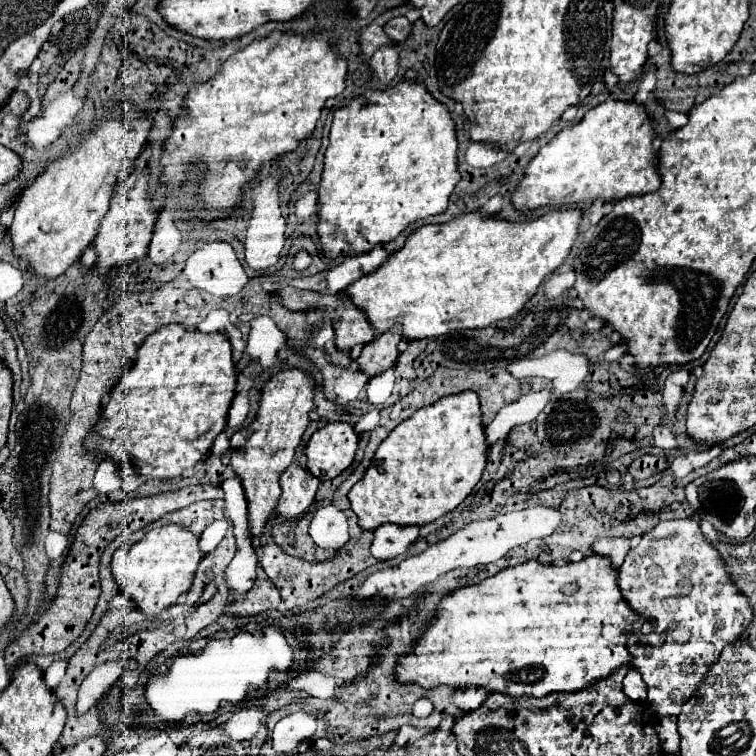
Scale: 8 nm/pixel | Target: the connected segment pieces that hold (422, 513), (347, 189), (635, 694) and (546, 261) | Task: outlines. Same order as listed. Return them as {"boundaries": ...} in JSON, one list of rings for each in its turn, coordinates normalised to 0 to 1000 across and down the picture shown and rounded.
{"boundaries":[[[[626,517],[594,522],[562,541],[554,541],[546,552],[536,554],[515,573],[515,578],[499,591],[480,634],[475,634],[464,644],[462,663],[464,673],[475,684],[475,697],[483,702],[496,702],[509,692],[560,697],[578,684],[599,676],[610,663],[615,663],[615,657],[636,634],[636,626],[644,615],[644,597],[647,591],[642,589],[634,525]]],[[[528,107],[520,118],[509,120],[488,120],[483,128],[470,128],[459,142],[443,144],[440,149],[440,165],[435,176],[435,194],[430,200],[430,221],[422,242],[422,295],[419,295],[419,311],[425,319],[425,335],[435,343],[446,343],[448,337],[478,337],[480,332],[488,335],[496,324],[501,321],[515,321],[520,319],[541,295],[565,290],[570,284],[581,284],[591,276],[594,258],[599,247],[607,242],[607,229],[604,229],[604,184],[602,184],[602,163],[581,134],[573,131],[573,126],[562,118],[557,110],[541,110],[541,107]]],[[[835,885],[835,888],[829,890],[829,896],[827,896],[827,901],[824,901],[824,914],[827,914],[827,919],[835,922],[837,927],[840,927],[840,925],[843,925],[843,927],[853,927],[853,922],[856,922],[856,909],[853,909],[853,903],[848,901],[845,890],[840,890],[840,885]]],[[[731,276],[713,290],[692,295],[618,282],[586,298],[562,298],[546,306],[538,313],[536,324],[507,351],[459,377],[451,390],[462,393],[472,409],[483,411],[485,425],[501,443],[515,438],[520,430],[530,430],[530,443],[538,451],[581,446],[602,435],[644,433],[652,425],[671,422],[687,414],[692,403],[708,390],[721,366],[726,366],[747,345],[758,319],[766,311],[766,292],[769,279],[763,276]]]]}

